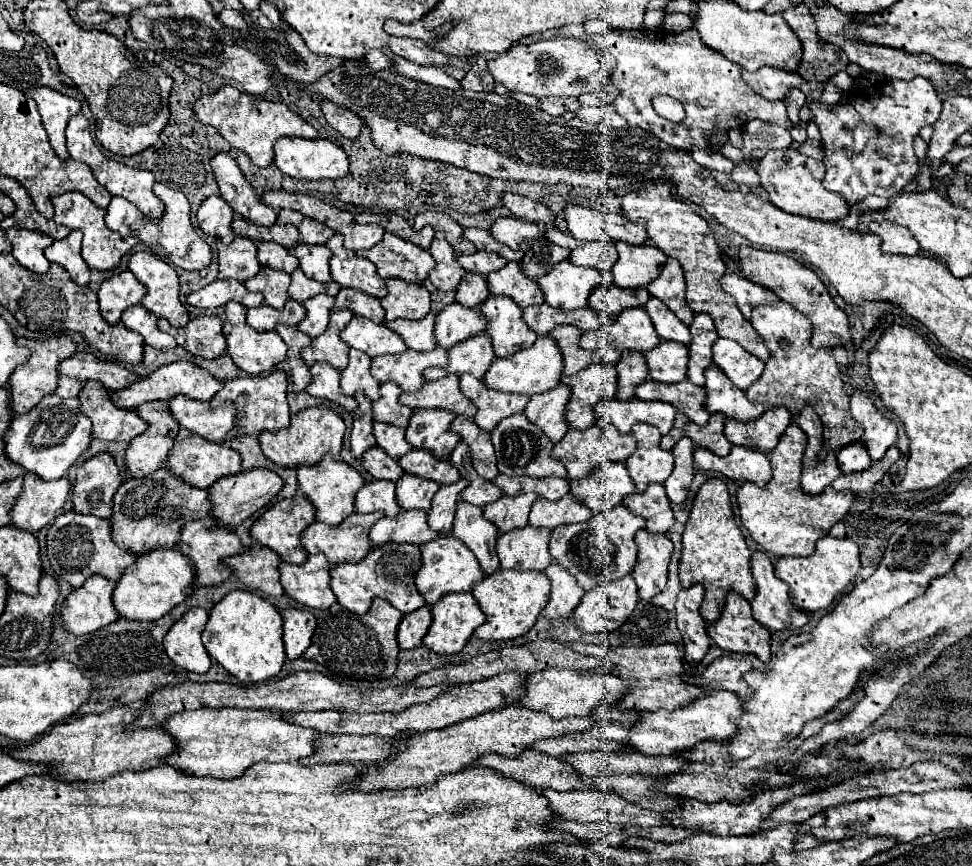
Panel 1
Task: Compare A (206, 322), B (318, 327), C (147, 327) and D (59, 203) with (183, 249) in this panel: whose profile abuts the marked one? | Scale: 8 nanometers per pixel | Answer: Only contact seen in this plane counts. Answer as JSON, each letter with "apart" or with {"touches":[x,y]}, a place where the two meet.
{"A":"apart","B":"apart","C":"apart","D":{"touches":[109,227]}}

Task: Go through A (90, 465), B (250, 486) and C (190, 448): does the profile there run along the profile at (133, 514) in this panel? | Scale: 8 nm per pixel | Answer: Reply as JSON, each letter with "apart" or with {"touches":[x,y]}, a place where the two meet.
{"A":{"touches":[114,496]},"B":{"touches":[210,502]},"C":{"touches":[185,479]}}

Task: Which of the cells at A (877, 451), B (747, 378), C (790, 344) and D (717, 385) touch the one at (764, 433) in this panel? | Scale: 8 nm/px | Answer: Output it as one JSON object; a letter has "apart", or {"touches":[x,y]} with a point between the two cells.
{"A":"apart","B":"apart","C":{"touches":[781,405]},"D":{"touches":[746,421]}}

